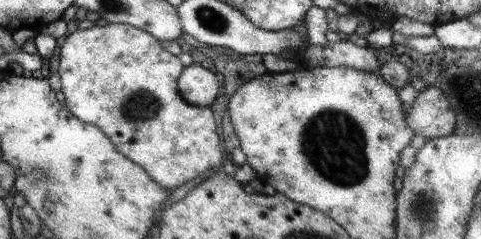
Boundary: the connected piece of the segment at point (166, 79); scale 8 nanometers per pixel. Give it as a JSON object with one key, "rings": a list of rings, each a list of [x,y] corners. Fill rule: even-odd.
{"rings":[[[116,23],[106,24],[105,26],[94,25],[84,30],[75,30],[71,34],[66,34],[59,50],[57,74],[58,78],[60,78],[61,88],[59,90],[64,95],[64,103],[70,113],[78,121],[95,125],[112,142],[112,145],[116,146],[116,150],[122,156],[139,165],[152,178],[152,181],[156,182],[160,188],[164,188],[166,192],[169,192],[196,178],[196,176],[200,176],[204,171],[215,168],[221,163],[222,157],[224,157],[223,145],[218,144],[220,139],[216,134],[216,125],[208,106],[190,105],[178,93],[176,80],[180,77],[182,68],[183,65],[177,56],[162,49],[159,41],[152,37],[152,35],[132,25]]]}

